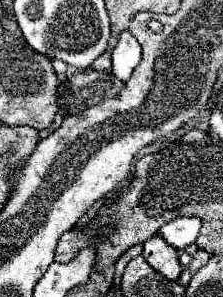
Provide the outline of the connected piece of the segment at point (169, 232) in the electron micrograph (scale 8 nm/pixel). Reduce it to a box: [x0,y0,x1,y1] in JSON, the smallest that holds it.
[159,216,201,248]

